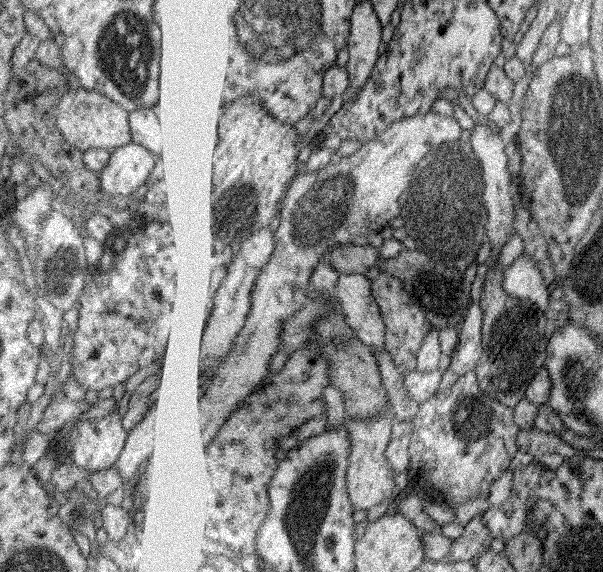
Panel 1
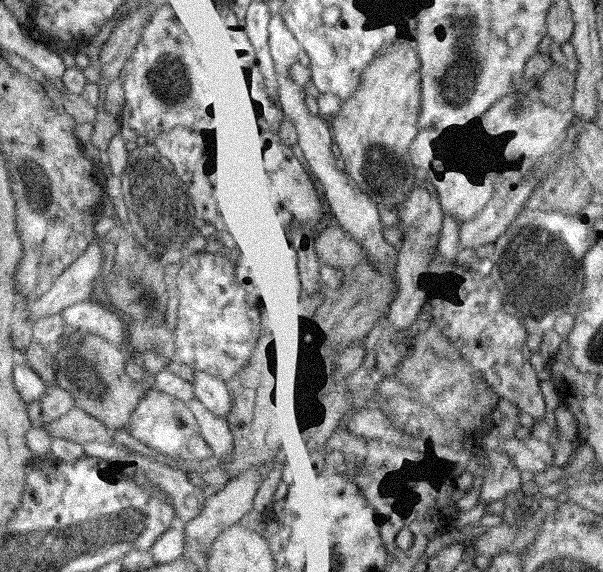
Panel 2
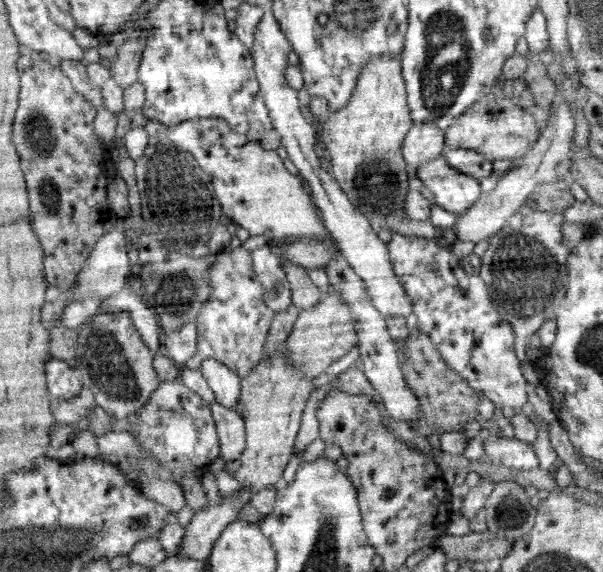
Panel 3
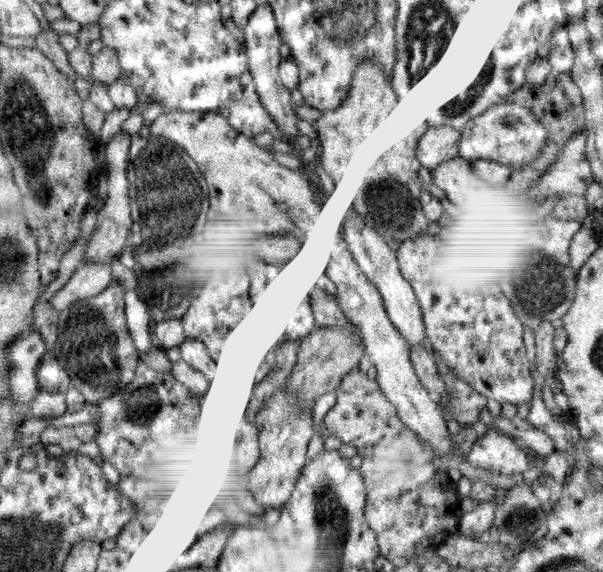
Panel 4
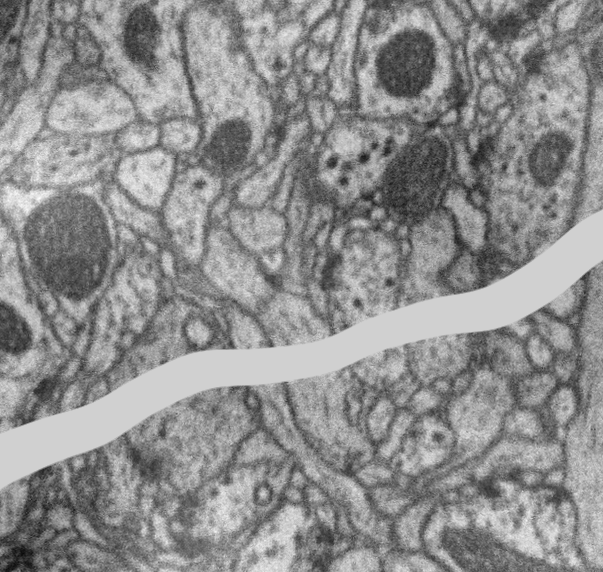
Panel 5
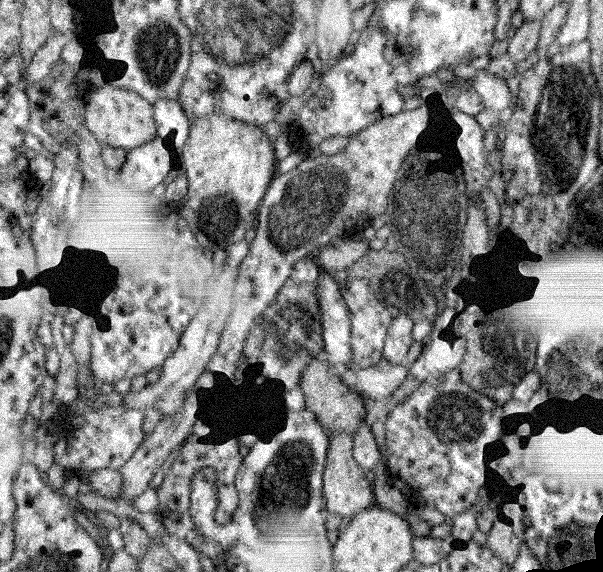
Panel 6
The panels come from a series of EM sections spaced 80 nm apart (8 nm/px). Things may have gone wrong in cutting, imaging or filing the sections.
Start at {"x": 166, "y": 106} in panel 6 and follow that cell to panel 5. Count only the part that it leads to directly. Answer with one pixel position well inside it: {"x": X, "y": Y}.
{"x": 178, "y": 135}

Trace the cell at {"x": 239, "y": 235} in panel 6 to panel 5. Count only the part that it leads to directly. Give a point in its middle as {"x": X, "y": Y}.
{"x": 234, "y": 112}

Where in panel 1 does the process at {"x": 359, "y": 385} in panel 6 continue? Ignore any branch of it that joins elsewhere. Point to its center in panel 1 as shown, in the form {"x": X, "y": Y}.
{"x": 421, "y": 387}

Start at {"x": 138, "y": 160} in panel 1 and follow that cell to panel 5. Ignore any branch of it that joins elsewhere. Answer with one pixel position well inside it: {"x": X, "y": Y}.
{"x": 144, "y": 177}

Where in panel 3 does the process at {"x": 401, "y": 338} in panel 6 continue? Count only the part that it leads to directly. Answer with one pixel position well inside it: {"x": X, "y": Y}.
{"x": 227, "y": 386}

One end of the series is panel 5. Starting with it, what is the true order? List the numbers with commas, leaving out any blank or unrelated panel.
5, 2, 3, 4, 1, 6

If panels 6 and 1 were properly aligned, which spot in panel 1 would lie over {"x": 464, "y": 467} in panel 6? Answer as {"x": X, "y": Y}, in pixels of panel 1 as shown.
{"x": 483, "y": 468}

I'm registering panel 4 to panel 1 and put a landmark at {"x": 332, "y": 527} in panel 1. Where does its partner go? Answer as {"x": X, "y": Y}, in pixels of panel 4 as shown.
{"x": 303, "y": 531}

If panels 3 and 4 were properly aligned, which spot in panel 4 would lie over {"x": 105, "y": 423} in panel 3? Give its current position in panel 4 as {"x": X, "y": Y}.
{"x": 89, "y": 414}

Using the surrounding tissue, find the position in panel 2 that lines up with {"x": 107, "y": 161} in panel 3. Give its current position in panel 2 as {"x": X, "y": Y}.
{"x": 91, "y": 164}

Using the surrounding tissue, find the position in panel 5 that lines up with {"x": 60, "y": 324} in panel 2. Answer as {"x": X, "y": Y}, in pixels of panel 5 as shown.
{"x": 523, "y": 339}

